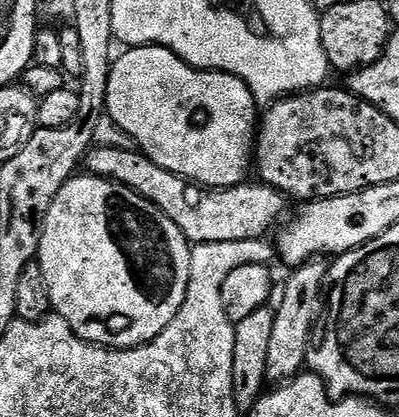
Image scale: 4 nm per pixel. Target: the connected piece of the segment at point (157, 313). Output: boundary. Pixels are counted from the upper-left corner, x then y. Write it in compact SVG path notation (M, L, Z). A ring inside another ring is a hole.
M76 174L61 186L43 223L37 263L45 274L54 315L65 318L82 340L103 348L140 348L177 318L189 286L192 245L161 209L114 180Z

